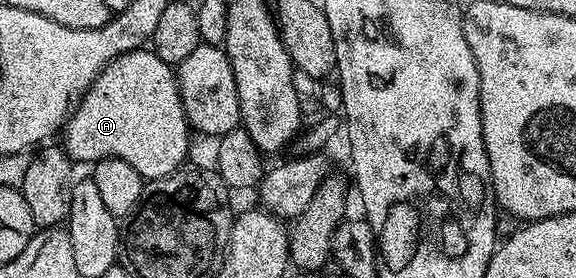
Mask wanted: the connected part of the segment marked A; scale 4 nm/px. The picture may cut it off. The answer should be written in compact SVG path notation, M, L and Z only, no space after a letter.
M149 47L119 55L100 73L93 86L72 110L63 126L64 133L63 148L74 162L96 163L104 157L123 159L123 163L131 163L131 167L135 167L135 171L139 171L139 175L146 181L154 181L177 172L186 164L191 130L183 111L174 66L164 62Z

